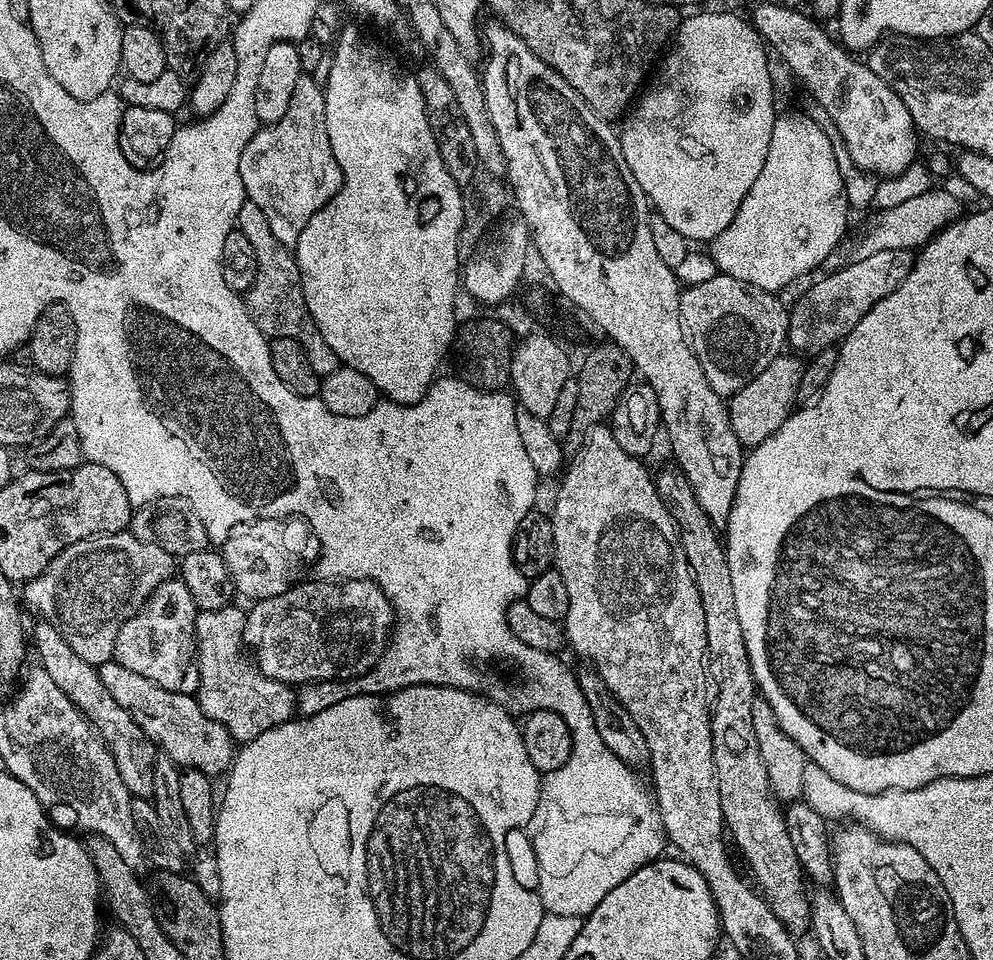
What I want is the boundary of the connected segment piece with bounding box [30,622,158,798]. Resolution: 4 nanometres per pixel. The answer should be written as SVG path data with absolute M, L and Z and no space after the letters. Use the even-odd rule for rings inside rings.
M43 622L37 625L33 632L31 629L30 640L31 643L32 640L36 643L36 652L40 655L39 667L44 668L46 674L50 674L50 679L67 694L76 709L92 723L92 729L103 738L104 745L114 758L114 766L118 766L118 774L122 774L122 782L126 782L133 797L151 797L154 786L154 762L158 755L156 745L142 730L142 726L134 722L132 715L122 710L122 706L118 706L114 694L110 694L110 690L102 686L97 665L78 658L78 654L70 650L70 646L54 625Z

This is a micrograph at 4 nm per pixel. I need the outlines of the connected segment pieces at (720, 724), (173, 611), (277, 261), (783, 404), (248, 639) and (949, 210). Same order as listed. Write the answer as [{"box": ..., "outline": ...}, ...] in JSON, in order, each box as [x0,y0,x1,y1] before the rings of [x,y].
[{"box":[654,470,812,934],"outline":[[[679,470],[656,472],[654,479],[658,494],[664,500],[669,514],[680,530],[682,550],[698,586],[698,598],[702,600],[702,615],[706,618],[706,668],[714,685],[712,709],[712,753],[714,770],[718,778],[718,794],[722,802],[722,814],[730,840],[740,847],[750,871],[756,875],[755,883],[764,901],[785,928],[793,934],[809,927],[812,906],[809,893],[804,893],[805,877],[786,834],[786,822],[781,807],[768,784],[766,766],[754,738],[754,702],[758,699],[756,679],[748,661],[746,638],[742,634],[742,622],[738,622],[738,606],[734,606],[734,582],[730,582],[730,566],[725,541],[718,533],[717,525],[706,518],[706,510],[698,506],[690,482]]]},{"box":[112,578,198,695],"outline":[[[179,578],[168,580],[145,602],[144,607],[118,630],[118,638],[114,642],[112,659],[126,666],[126,670],[134,670],[134,674],[142,674],[142,678],[150,678],[162,690],[174,690],[174,694],[193,695],[198,686],[198,666],[196,663],[196,613],[198,609],[194,598],[190,598],[190,590]]]},{"box":[236,202,341,378],"outline":[[[250,202],[244,203],[236,216],[239,230],[250,240],[257,254],[257,276],[252,287],[246,293],[248,313],[258,326],[258,330],[271,338],[294,338],[302,350],[306,350],[306,358],[310,358],[310,366],[321,378],[329,376],[335,368],[341,367],[339,358],[326,346],[326,338],[318,334],[318,326],[314,326],[314,318],[310,318],[310,310],[306,306],[306,298],[302,290],[302,278],[296,265],[293,249],[289,245],[278,242],[270,230],[270,222],[266,222],[266,214],[258,210]]]},{"box":[727,354,801,450],"outline":[[[792,354],[778,355],[756,378],[740,392],[734,393],[727,401],[730,426],[738,434],[738,442],[751,450],[762,443],[797,407],[798,382],[800,381],[801,361]]]},{"box":[244,578,394,686],"outline":[[[320,578],[315,579],[308,580],[305,584],[293,583],[282,594],[257,600],[247,609],[244,618],[244,643],[254,653],[255,662],[262,674],[269,676],[277,685],[303,686],[365,676],[380,661],[388,648],[388,641],[394,635],[392,603],[374,581],[325,582]]]},{"box":[855,186,964,257],"outline":[[[934,186],[924,194],[911,198],[899,206],[886,209],[878,214],[878,218],[861,234],[856,242],[855,257],[869,257],[883,250],[906,249],[913,251],[924,247],[945,225],[959,219],[964,206],[941,186]]]}]

